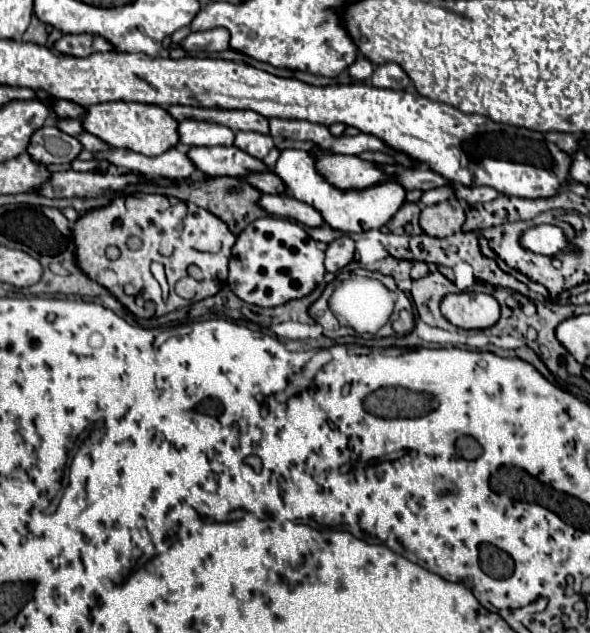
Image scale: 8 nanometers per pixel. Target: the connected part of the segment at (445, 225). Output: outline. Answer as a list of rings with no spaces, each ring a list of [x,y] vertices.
[[[456,197],[442,201],[432,207],[424,207],[420,213],[420,227],[426,235],[432,237],[448,237],[460,231],[466,221],[464,207]]]

